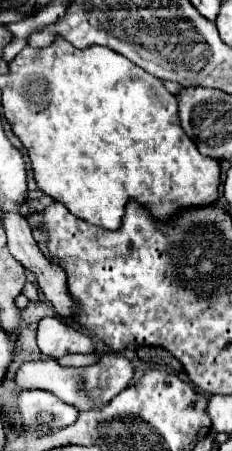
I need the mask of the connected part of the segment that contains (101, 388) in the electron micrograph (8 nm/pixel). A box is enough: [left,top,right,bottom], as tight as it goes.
[16,353,134,411]

